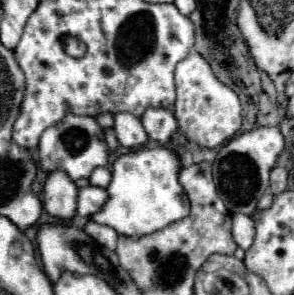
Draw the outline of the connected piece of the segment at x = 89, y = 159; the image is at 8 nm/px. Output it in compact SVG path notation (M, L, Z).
M67 114L59 124L45 130L39 142L39 168L45 170L45 174L51 174L53 170L65 170L73 180L89 178L93 168L107 166L107 160L109 154L107 144L103 140L103 132L99 130L97 120L89 116Z

